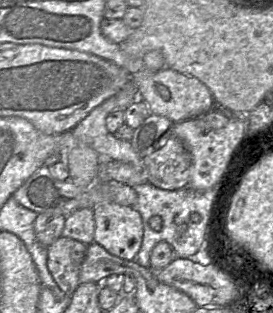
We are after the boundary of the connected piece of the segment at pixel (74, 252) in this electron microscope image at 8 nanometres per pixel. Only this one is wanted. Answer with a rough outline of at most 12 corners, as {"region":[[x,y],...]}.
{"region":[[61,236],[47,247],[47,267],[71,296],[86,244]]}

